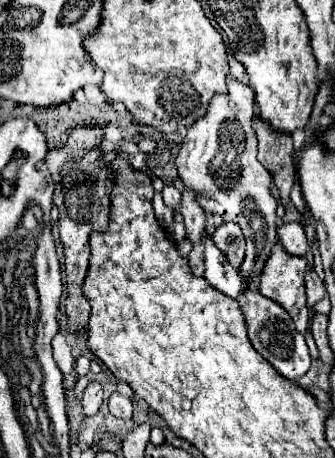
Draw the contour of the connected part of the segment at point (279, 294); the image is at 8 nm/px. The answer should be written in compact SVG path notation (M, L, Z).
M277 244L271 250L271 256L267 258L267 264L261 272L261 284L259 284L259 292L267 298L271 298L273 302L281 304L283 308L287 308L289 316L295 322L297 332L301 332L305 336L306 344L309 348L312 359L319 359L319 352L313 339L313 336L307 332L309 326L309 308L307 308L307 296L305 296L305 268L307 268L307 258L299 258L299 256L289 256L287 252L283 252L281 244Z

